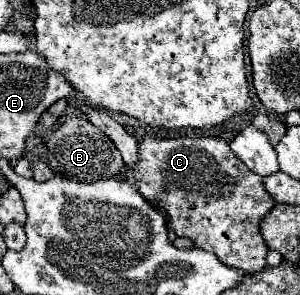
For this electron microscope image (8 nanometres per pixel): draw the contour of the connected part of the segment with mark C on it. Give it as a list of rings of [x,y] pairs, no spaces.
[[[178,137],[178,139],[144,139],[140,143],[140,163],[136,171],[126,169],[124,179],[136,183],[138,191],[148,199],[154,207],[164,207],[170,215],[172,229],[180,237],[190,237],[196,247],[212,251],[218,255],[222,263],[228,267],[238,267],[248,273],[262,271],[266,267],[266,243],[260,233],[262,219],[274,207],[272,197],[266,193],[262,177],[254,171],[248,171],[236,155],[232,155],[230,145],[220,137]]]

